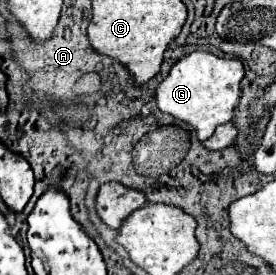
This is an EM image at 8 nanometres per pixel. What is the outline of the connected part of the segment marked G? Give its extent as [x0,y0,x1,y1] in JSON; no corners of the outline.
[156,51,244,141]

